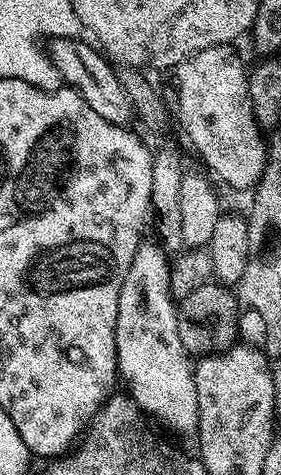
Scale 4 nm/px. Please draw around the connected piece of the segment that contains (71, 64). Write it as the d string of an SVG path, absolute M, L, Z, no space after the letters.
M55 36L49 45L51 63L61 72L64 83L76 90L81 97L97 112L97 116L102 116L104 120L109 120L109 124L130 127L135 118L135 109L125 92L121 88L116 67L94 45L86 46L83 42L78 42L75 38L63 38L67 36Z

